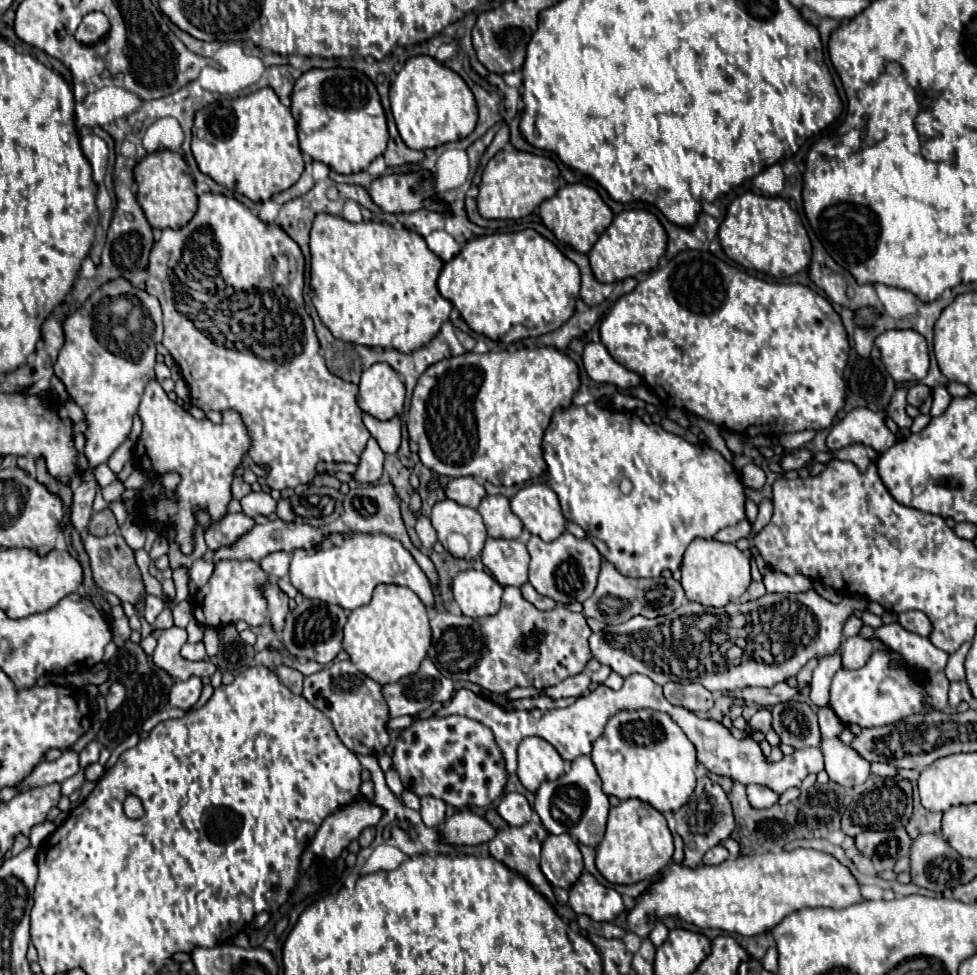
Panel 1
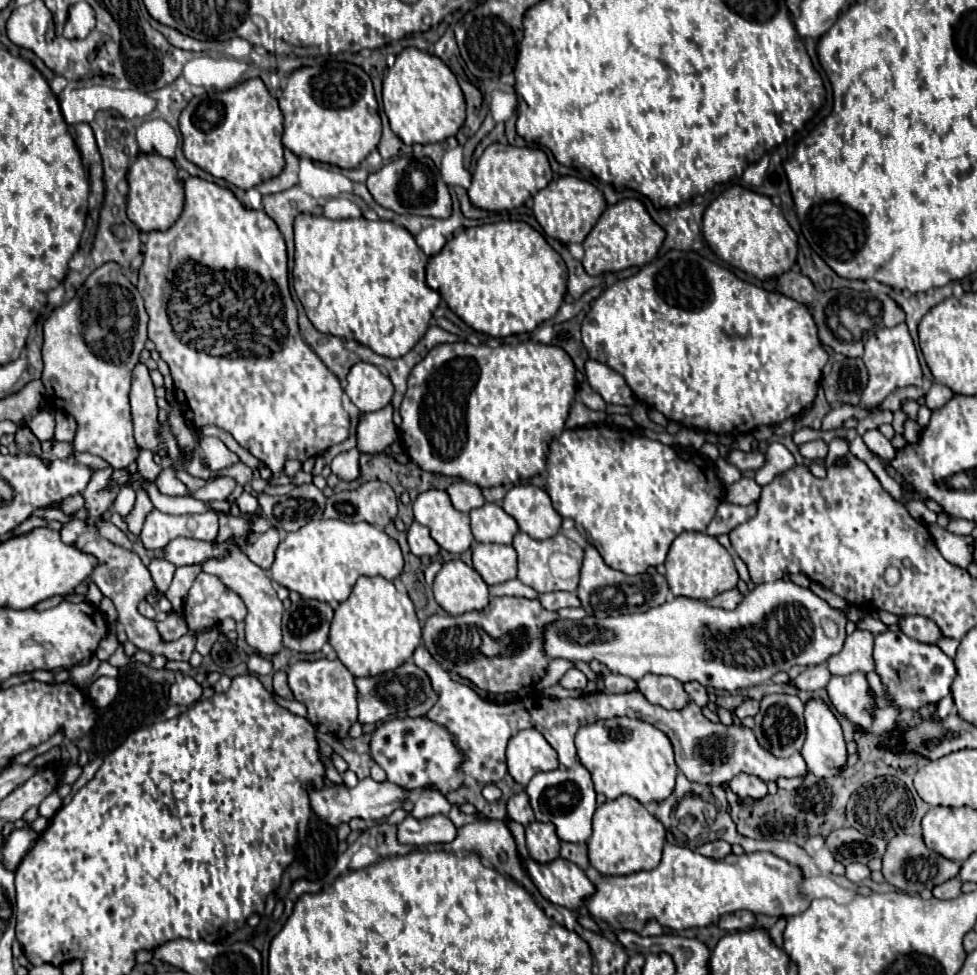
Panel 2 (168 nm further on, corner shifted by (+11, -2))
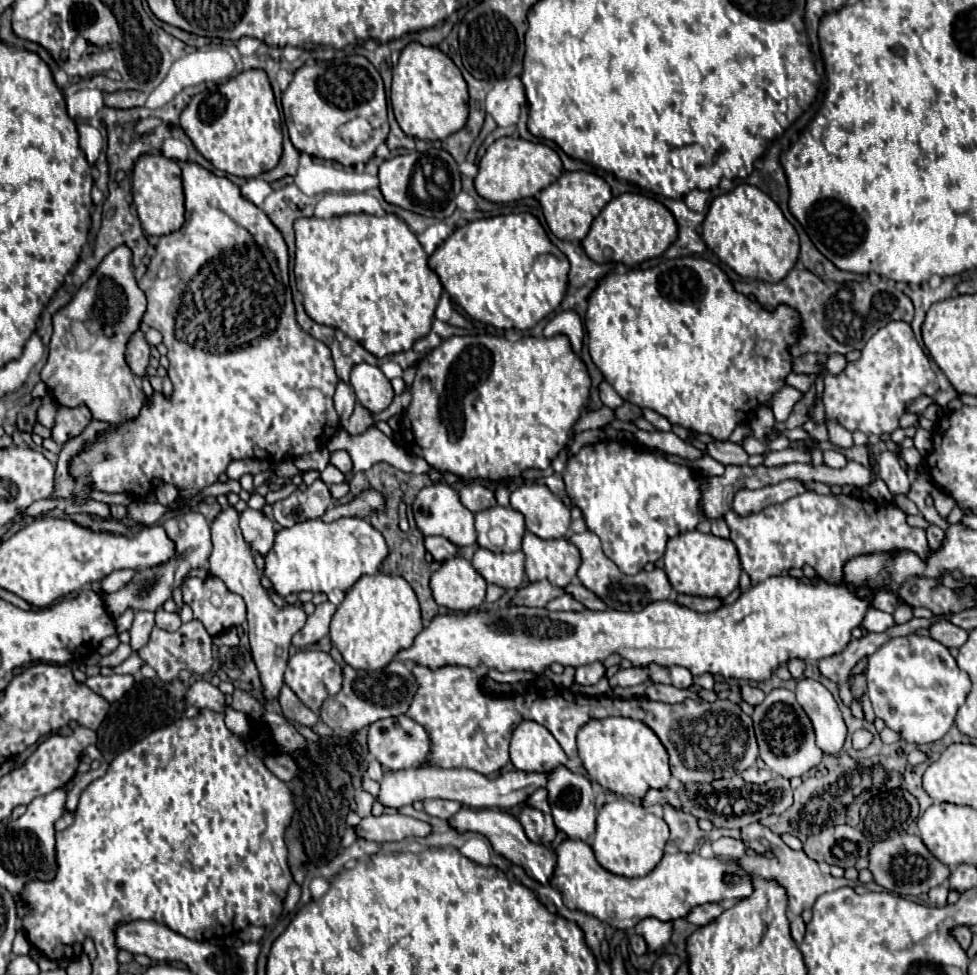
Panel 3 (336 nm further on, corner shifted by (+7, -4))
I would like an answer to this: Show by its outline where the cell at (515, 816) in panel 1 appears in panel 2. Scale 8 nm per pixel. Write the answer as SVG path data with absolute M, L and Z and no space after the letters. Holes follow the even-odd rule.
M519 792L515 794L509 802L507 802L507 816L521 822L523 826L527 826L529 822L535 820L535 814L533 814L533 808L529 806L529 796L525 792Z

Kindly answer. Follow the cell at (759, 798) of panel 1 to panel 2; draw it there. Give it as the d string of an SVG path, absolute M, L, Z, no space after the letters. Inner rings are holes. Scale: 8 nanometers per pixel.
M737 774L737 778L729 782L729 788L741 798L763 798L767 794L767 784L761 782L761 778L753 778L753 774Z

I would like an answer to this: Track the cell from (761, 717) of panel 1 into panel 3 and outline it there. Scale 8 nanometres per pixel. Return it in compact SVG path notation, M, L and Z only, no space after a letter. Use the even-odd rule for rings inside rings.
M741 686L741 696L743 696L743 700L745 700L747 704L751 704L751 706L759 706L759 704L763 702L763 698L765 698L763 690L759 690L759 688L755 688L755 686Z

